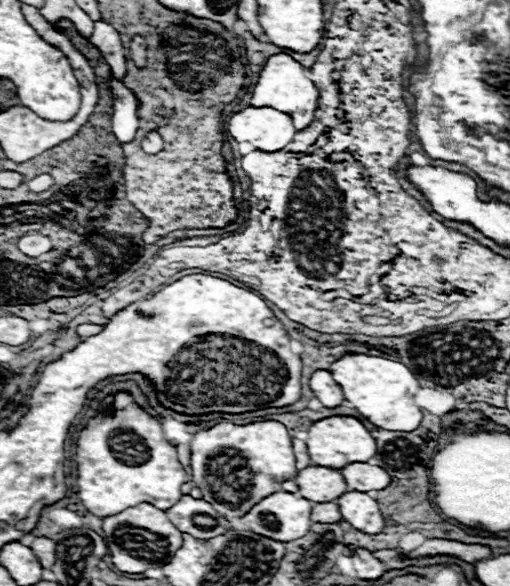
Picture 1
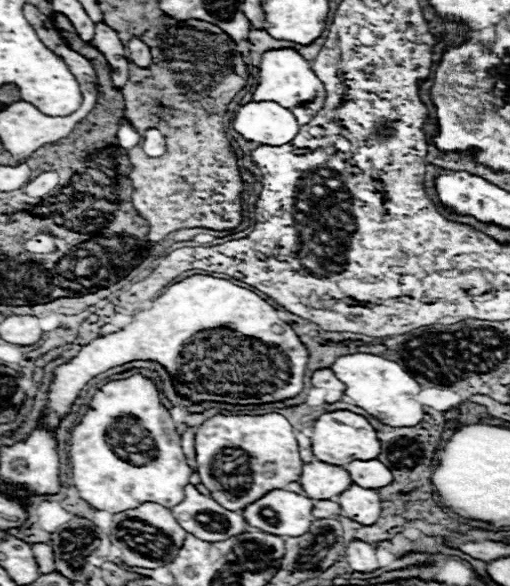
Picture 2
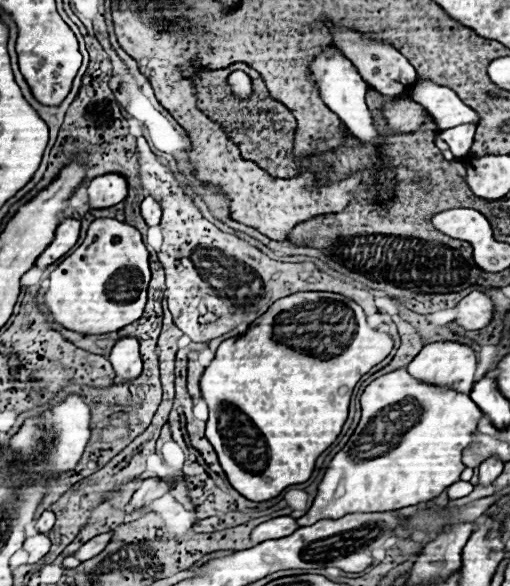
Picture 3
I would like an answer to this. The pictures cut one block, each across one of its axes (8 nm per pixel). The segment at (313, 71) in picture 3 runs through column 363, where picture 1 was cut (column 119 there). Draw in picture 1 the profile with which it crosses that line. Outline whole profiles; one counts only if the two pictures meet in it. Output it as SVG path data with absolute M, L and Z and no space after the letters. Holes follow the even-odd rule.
M110 76L110 90L112 90L112 132L120 142L128 142L134 138L138 130L138 98L136 94L124 86L122 80Z

